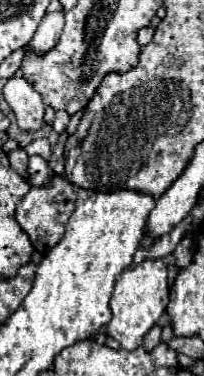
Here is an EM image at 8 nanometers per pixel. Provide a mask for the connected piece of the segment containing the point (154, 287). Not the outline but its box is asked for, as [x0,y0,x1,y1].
[107,259,169,349]

